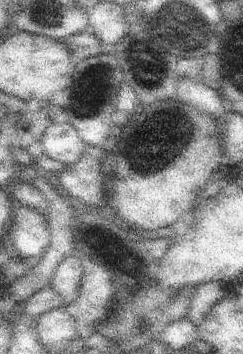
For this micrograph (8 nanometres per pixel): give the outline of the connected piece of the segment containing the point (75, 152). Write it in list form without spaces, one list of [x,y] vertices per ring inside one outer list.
[[[51,119],[51,123],[41,135],[41,141],[35,145],[33,153],[47,155],[47,159],[59,161],[63,165],[71,165],[77,161],[77,157],[83,155],[81,151],[85,147],[87,143],[79,139],[79,135],[69,123],[57,123],[55,119]]]

